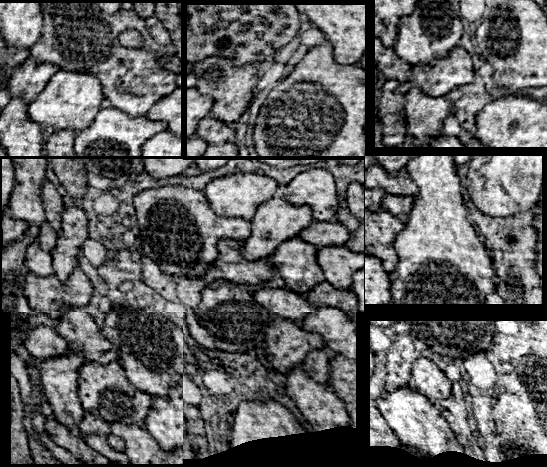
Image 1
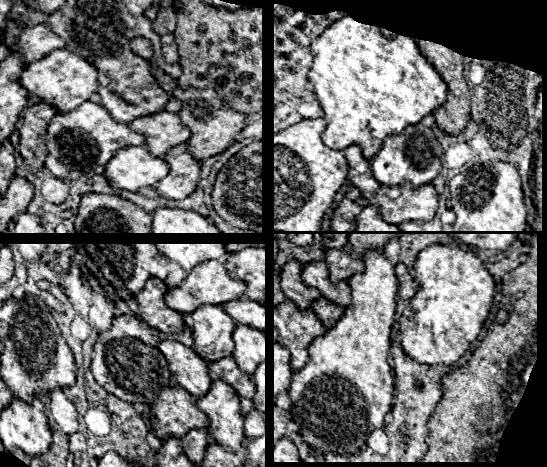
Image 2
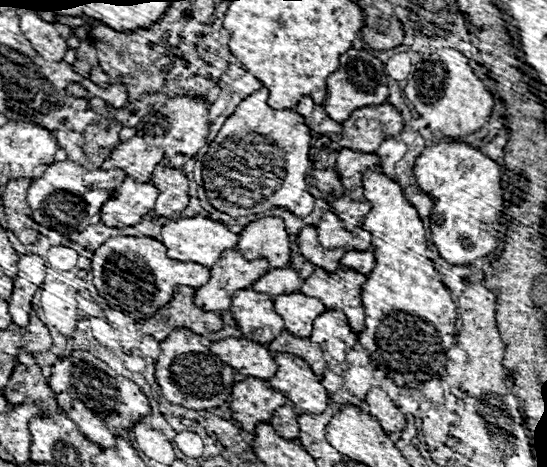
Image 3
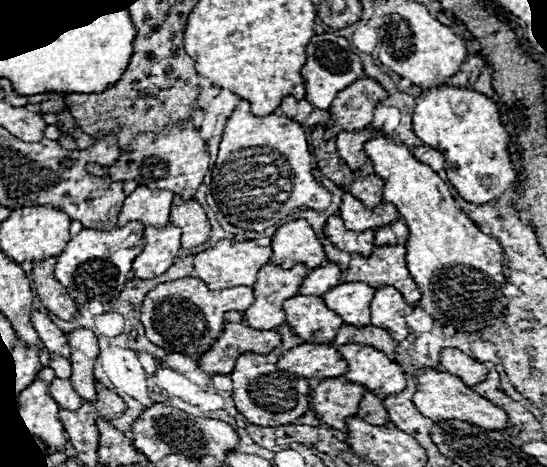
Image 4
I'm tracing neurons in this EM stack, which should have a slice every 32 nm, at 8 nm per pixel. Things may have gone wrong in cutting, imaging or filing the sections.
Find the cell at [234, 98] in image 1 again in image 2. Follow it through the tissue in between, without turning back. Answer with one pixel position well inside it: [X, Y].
[215, 126]

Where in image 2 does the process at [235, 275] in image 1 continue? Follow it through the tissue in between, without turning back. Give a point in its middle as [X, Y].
[148, 304]

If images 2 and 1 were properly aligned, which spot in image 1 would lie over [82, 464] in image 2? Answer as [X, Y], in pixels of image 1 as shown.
[220, 427]

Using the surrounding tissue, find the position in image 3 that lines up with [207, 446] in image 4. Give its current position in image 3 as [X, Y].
[117, 405]

